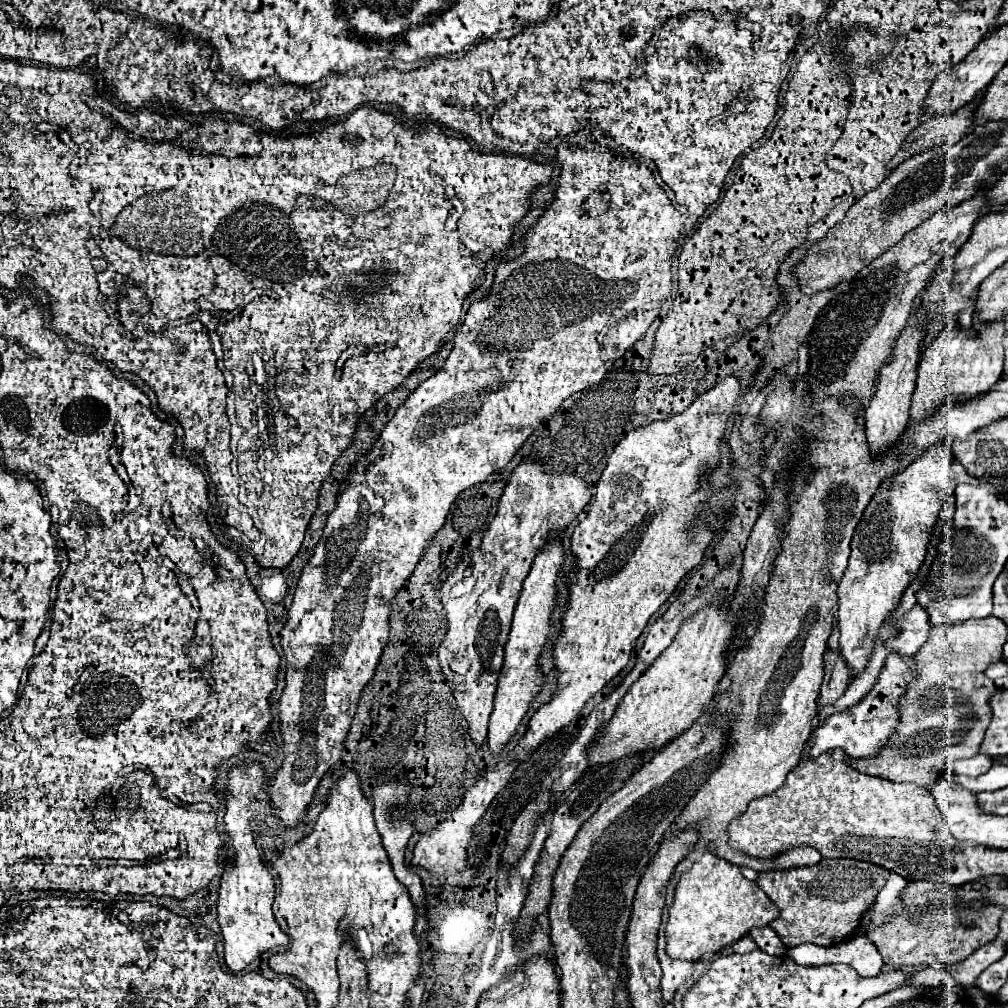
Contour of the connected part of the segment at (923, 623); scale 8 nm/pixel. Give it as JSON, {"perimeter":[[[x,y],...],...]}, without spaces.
{"perimeter":[[[916,604],[896,622],[896,626],[898,634],[884,640],[884,646],[900,656],[914,656],[920,650],[920,646],[926,642],[930,632],[930,618],[926,610],[920,604]]]}

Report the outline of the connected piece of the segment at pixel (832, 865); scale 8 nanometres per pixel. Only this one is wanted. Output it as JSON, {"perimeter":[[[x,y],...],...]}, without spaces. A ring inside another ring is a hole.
{"perimeter":[[[824,858],[814,866],[772,870],[764,874],[760,872],[756,884],[780,910],[780,918],[776,918],[770,928],[780,936],[786,948],[804,942],[816,946],[832,946],[850,940],[850,936],[858,930],[862,912],[874,904],[878,890],[884,886],[888,874],[888,870],[870,862]],[[768,886],[776,886],[776,890],[768,892]]]}

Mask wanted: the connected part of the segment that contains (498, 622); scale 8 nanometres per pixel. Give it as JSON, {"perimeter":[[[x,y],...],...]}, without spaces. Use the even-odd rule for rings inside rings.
{"perimeter":[[[532,456],[518,464],[504,488],[498,514],[488,526],[480,550],[464,550],[464,560],[454,568],[438,594],[448,614],[448,634],[438,648],[438,658],[448,684],[454,688],[456,704],[470,724],[470,738],[478,746],[486,740],[512,612],[532,560],[548,544],[552,532],[562,532],[562,528],[568,528],[582,514],[592,496],[580,478],[550,476],[540,468],[542,462]]]}

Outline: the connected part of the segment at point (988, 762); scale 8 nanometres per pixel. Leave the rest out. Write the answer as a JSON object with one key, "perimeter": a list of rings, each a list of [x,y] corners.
{"perimeter":[[[982,754],[974,756],[974,758],[950,762],[950,770],[954,774],[964,774],[964,776],[982,776],[984,772],[988,772],[990,766],[992,766],[992,758],[982,756]]]}

